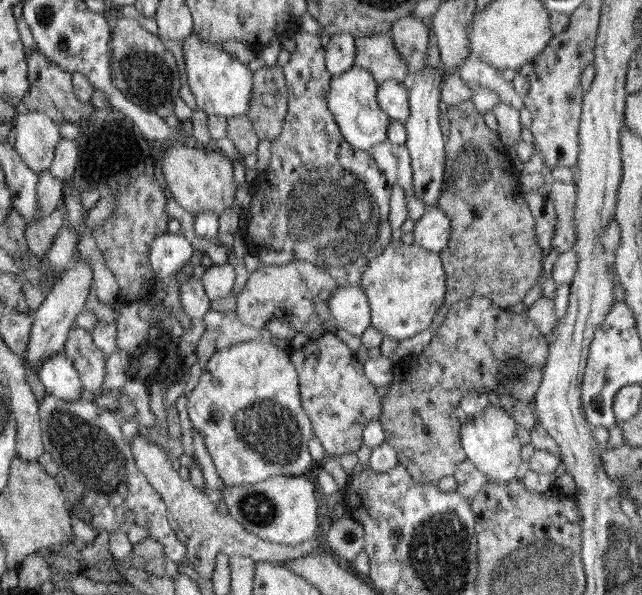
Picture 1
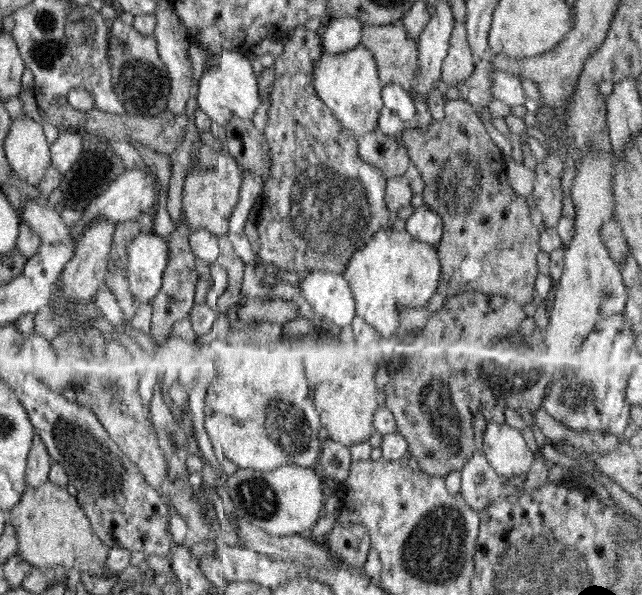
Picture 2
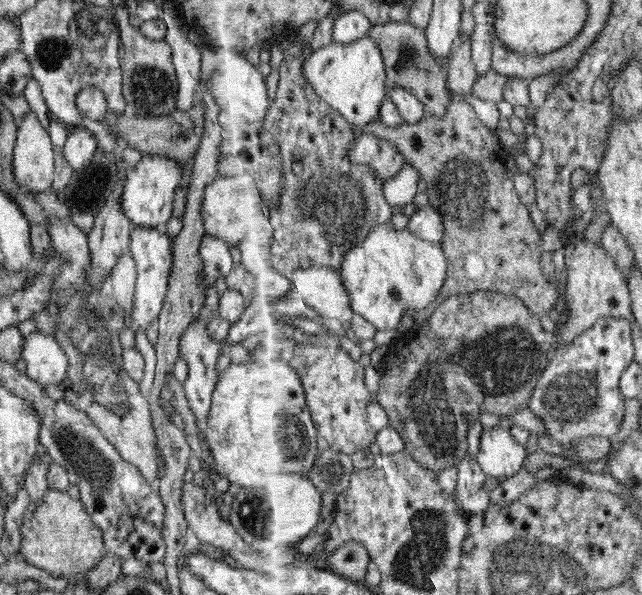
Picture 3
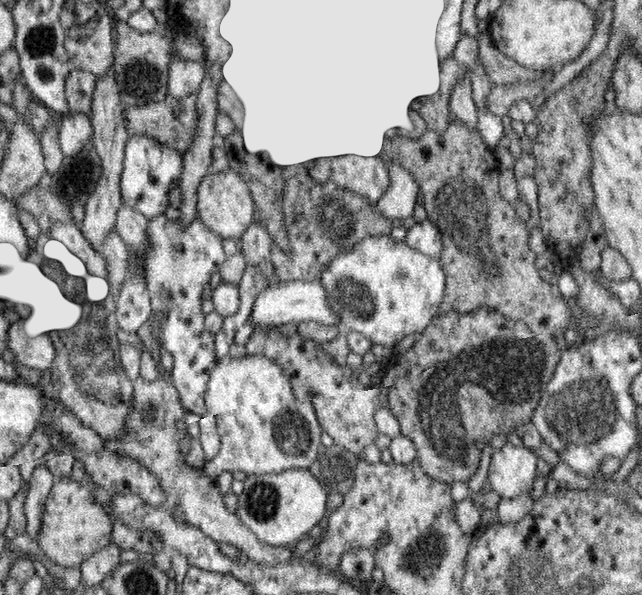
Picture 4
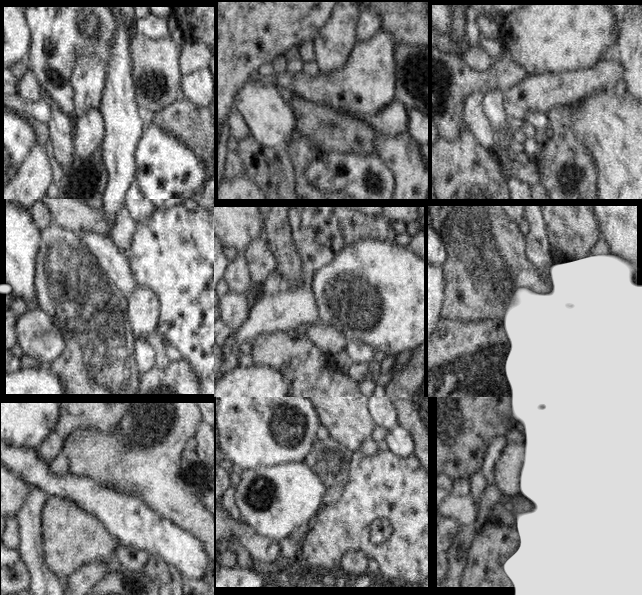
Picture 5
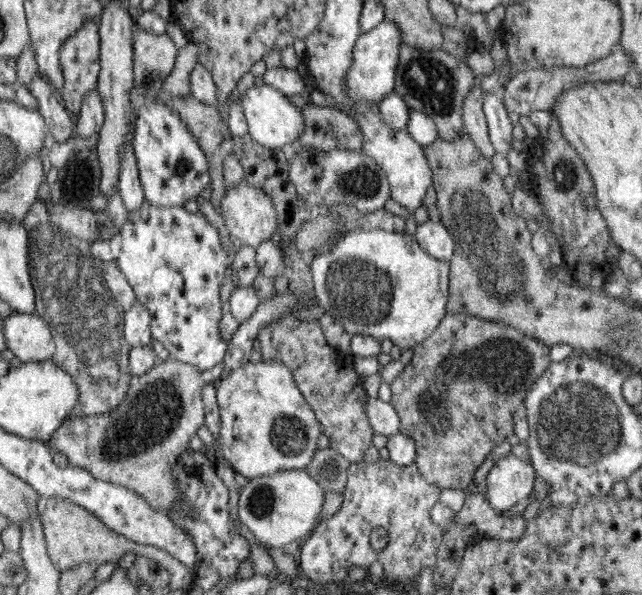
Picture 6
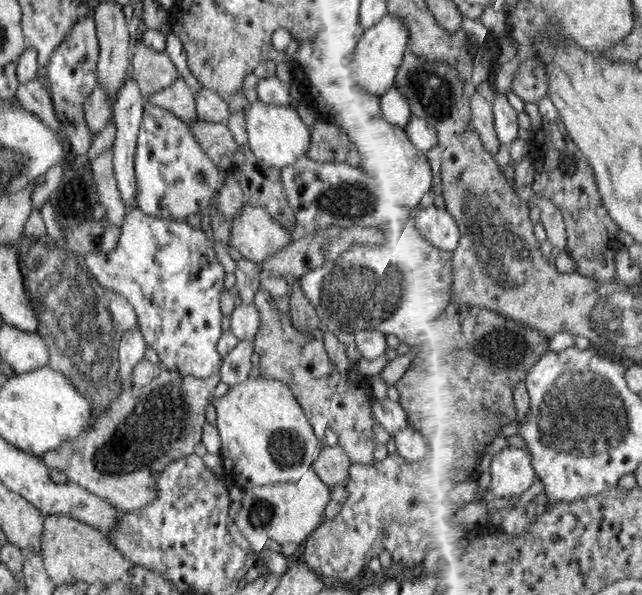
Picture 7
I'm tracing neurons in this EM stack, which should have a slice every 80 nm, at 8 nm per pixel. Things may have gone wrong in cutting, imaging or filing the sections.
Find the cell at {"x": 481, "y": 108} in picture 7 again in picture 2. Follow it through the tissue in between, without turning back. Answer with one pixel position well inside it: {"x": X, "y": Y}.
{"x": 459, "y": 66}

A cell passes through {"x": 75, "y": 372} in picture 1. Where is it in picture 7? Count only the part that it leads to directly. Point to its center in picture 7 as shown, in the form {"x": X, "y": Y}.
{"x": 25, "y": 352}

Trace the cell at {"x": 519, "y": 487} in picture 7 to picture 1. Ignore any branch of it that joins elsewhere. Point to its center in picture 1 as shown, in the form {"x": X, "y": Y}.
{"x": 490, "y": 440}

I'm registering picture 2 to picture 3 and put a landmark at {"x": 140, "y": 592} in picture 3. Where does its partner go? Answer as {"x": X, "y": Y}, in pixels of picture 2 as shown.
{"x": 142, "y": 589}

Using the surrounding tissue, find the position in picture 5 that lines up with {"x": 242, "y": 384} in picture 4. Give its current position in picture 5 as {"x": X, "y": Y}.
{"x": 243, "y": 390}

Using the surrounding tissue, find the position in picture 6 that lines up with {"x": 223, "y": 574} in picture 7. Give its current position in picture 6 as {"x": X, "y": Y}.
{"x": 226, "y": 561}

